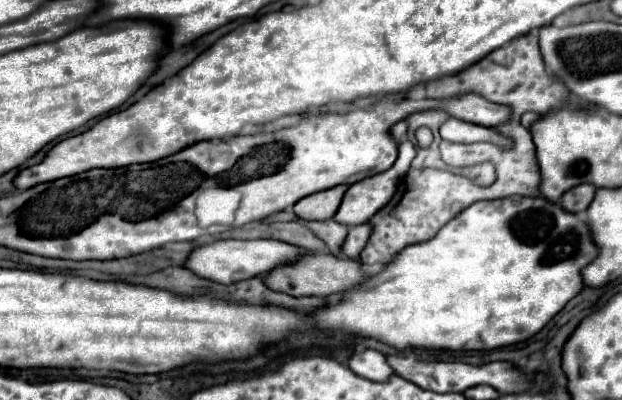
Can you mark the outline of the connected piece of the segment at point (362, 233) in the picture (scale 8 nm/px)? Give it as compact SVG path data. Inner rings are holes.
M370 223L350 227L350 233L348 233L348 239L346 239L344 247L342 247L342 253L346 257L358 257L360 251L364 249L364 245L368 243L370 235L372 235L372 225Z

